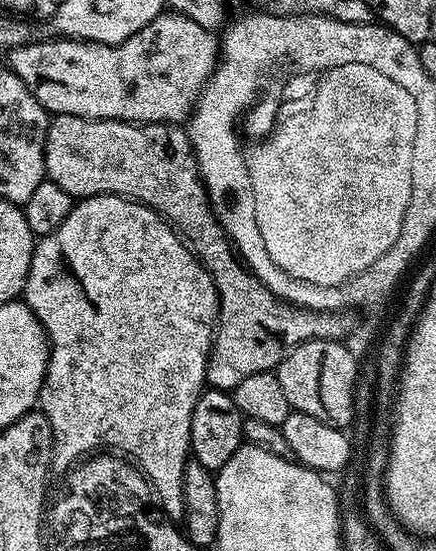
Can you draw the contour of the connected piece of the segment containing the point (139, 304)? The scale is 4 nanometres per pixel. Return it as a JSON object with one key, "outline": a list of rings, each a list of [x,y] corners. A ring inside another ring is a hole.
{"outline":[[[91,195],[78,200],[72,206],[69,217],[53,233],[42,236],[35,244],[35,252],[29,265],[29,277],[23,287],[22,298],[37,317],[47,334],[49,354],[47,372],[41,385],[38,410],[47,418],[53,433],[51,446],[51,471],[67,473],[84,457],[110,449],[122,453],[146,476],[153,488],[154,498],[163,506],[162,514],[172,521],[183,518],[183,478],[185,465],[191,455],[191,422],[193,409],[207,383],[207,362],[211,356],[215,328],[219,318],[219,294],[194,251],[187,246],[178,231],[144,203],[125,199],[121,195]]]}

